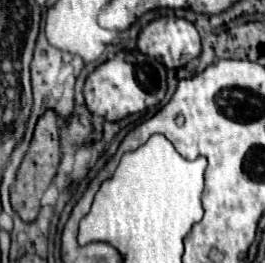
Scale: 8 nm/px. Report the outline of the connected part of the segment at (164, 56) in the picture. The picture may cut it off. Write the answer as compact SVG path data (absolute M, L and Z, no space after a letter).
M159 17L141 29L137 37L137 47L143 55L159 59L167 69L179 69L201 53L201 39L193 23L179 17Z

